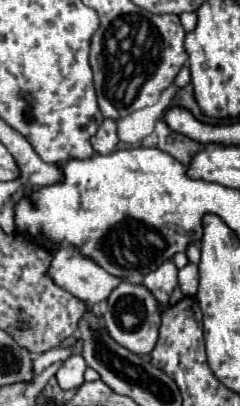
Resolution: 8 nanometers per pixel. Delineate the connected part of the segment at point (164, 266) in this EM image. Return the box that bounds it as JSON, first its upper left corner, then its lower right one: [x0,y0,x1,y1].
[144,260,178,310]

